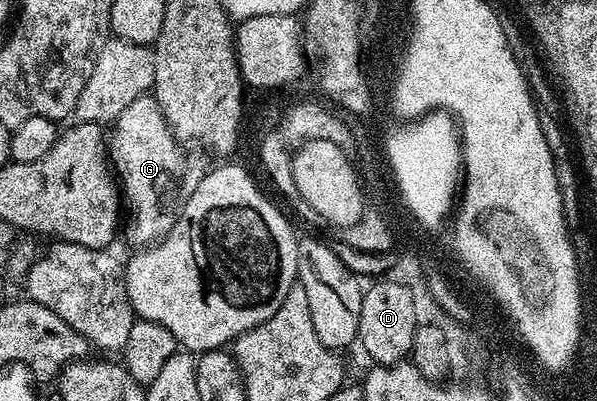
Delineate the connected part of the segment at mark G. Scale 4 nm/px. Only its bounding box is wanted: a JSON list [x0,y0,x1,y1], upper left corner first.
[107,94,199,250]

